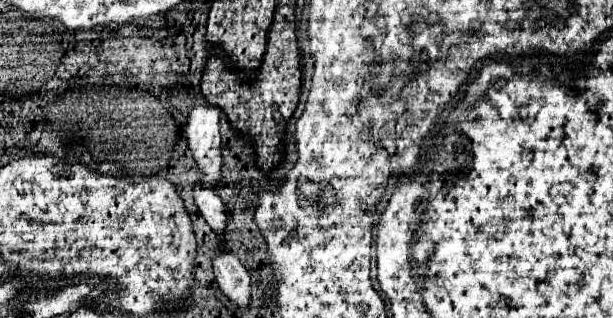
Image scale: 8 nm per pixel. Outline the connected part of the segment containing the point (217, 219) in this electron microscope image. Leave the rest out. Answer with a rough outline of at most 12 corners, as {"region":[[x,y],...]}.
{"region":[[194,187],[196,205],[222,237],[226,233],[226,207],[214,189]]}

